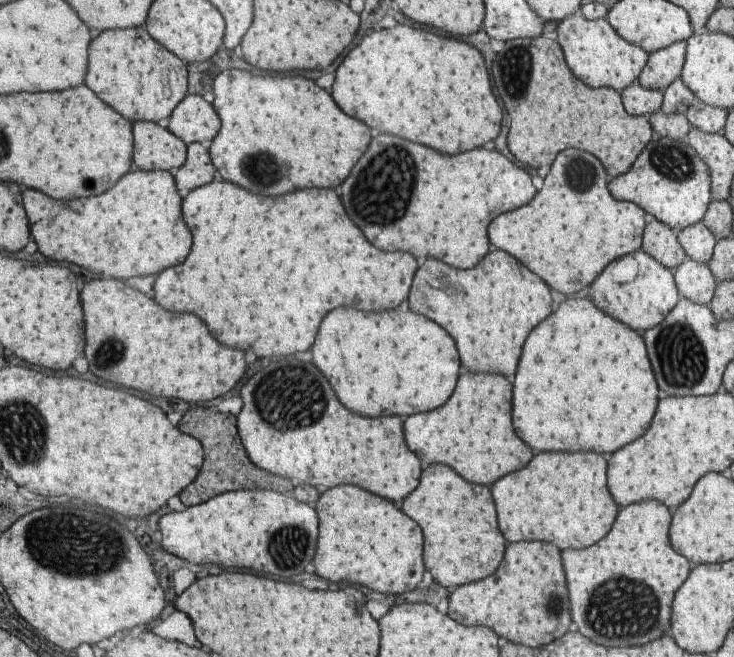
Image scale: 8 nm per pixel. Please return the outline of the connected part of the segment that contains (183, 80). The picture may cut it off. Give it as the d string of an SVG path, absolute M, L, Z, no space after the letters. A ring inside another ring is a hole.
M146 28L94 33L88 68L90 78L86 78L86 86L94 86L94 90L98 90L114 110L122 110L130 122L158 124L160 120L168 120L188 94L187 63L166 50Z

